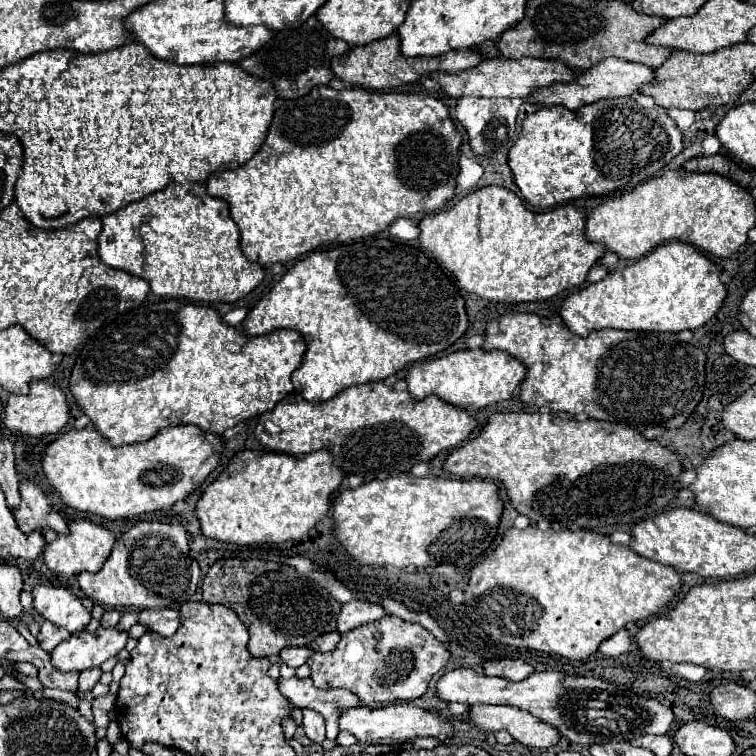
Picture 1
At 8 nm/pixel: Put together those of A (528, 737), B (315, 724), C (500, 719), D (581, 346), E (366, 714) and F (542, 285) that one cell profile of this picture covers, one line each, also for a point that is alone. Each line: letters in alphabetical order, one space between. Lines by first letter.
A C
B
D
E
F

